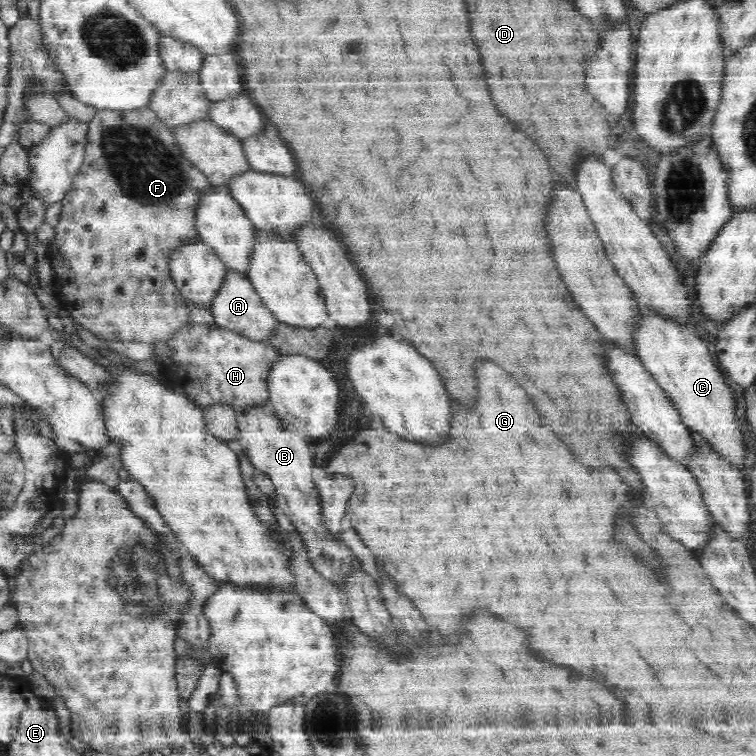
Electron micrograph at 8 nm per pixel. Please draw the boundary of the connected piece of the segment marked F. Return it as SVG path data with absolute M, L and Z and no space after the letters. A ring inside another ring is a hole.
M149 106L136 110L98 110L95 117L87 125L83 163L80 166L71 188L62 201L62 210L55 224L55 236L48 248L49 259L53 270L53 294L60 300L60 309L69 311L71 318L80 326L90 330L96 338L111 342L147 342L158 344L168 341L178 334L185 326L192 324L190 302L178 290L176 279L173 278L172 266L174 254L183 246L192 245L201 240L197 229L197 214L201 202L208 194L214 192L214 184L197 166L186 158L180 148L177 136L172 128L162 122L156 112Z

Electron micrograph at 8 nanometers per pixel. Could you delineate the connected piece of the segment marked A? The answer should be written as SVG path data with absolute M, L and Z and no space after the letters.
M229 271L225 284L210 310L216 319L217 326L237 332L243 337L253 341L267 342L277 332L278 325L282 324L276 315L266 308L265 302L260 298L251 280L244 274Z

